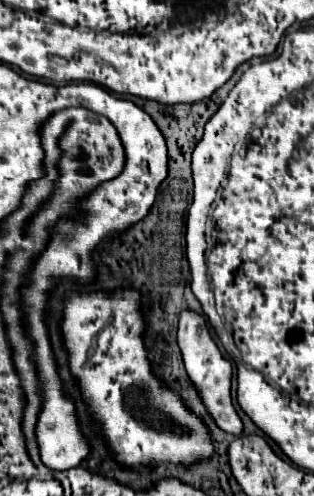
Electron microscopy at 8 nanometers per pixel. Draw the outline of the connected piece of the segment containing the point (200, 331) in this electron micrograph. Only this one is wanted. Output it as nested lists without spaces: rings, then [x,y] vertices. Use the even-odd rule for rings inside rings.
[[[184,309],[180,313],[178,345],[180,345],[180,351],[182,351],[184,367],[186,367],[186,371],[190,375],[190,379],[192,379],[192,383],[200,391],[200,395],[204,399],[204,405],[208,407],[208,413],[212,415],[216,425],[220,429],[224,429],[226,433],[242,435],[244,423],[242,423],[240,415],[236,413],[236,409],[232,405],[232,391],[230,391],[232,389],[232,365],[230,365],[230,361],[224,359],[224,355],[220,353],[218,345],[212,341],[204,315],[198,315],[192,309]]]

